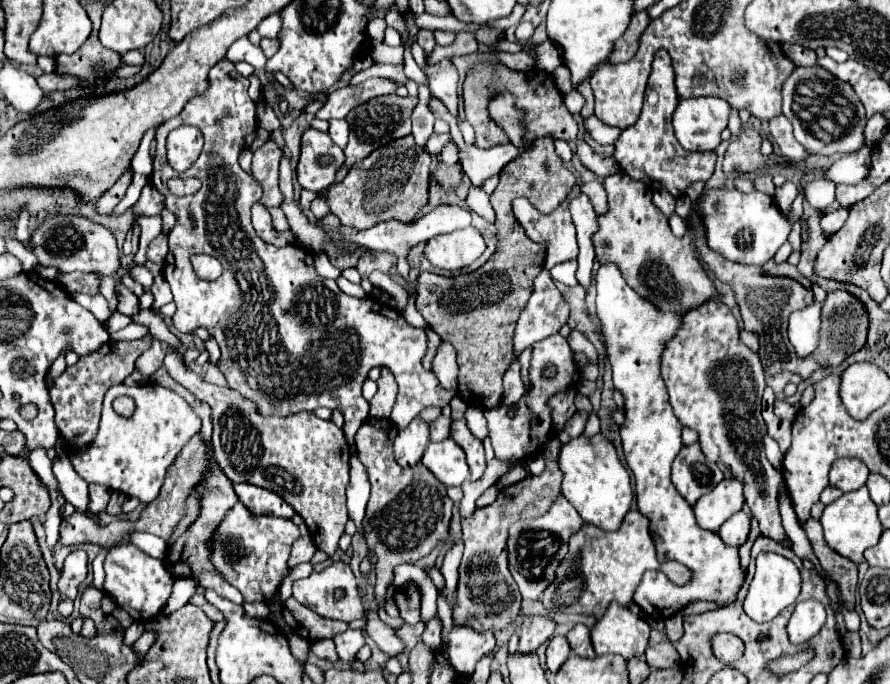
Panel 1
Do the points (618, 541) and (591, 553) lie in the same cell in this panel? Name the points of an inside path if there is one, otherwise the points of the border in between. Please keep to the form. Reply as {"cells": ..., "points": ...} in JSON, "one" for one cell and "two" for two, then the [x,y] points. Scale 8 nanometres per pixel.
{"cells":"one","points":[[615,540]]}

